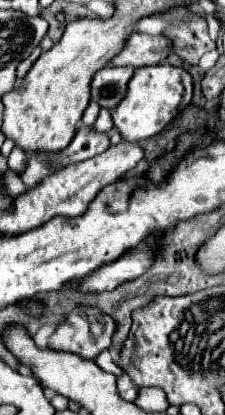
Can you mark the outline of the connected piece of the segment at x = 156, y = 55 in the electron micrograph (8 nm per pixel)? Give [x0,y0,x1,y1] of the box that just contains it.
[110,34,172,66]

